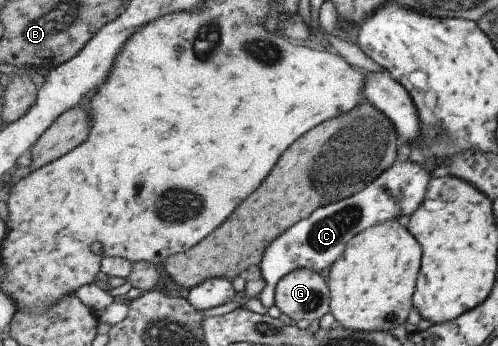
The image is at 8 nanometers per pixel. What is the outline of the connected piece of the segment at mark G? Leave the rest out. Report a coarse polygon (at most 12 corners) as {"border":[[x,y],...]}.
{"border":[[297,269],[276,287],[276,307],[312,324],[332,291],[317,271]]}

